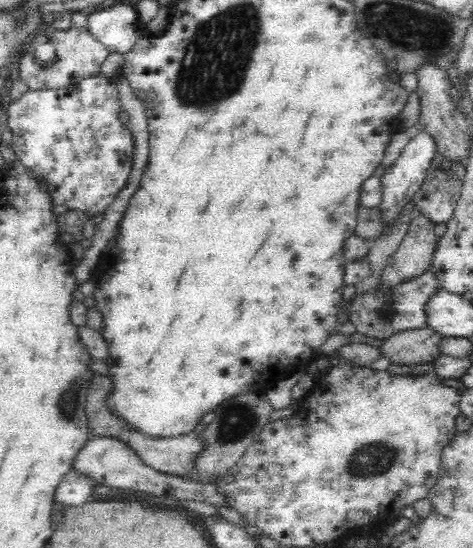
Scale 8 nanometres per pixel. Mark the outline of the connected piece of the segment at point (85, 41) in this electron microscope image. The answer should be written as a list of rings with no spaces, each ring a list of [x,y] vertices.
[[[74,25],[69,30],[45,26],[21,52],[18,74],[28,88],[33,90],[61,88],[75,84],[81,78],[99,75],[110,53],[105,45],[93,38],[88,29]]]

